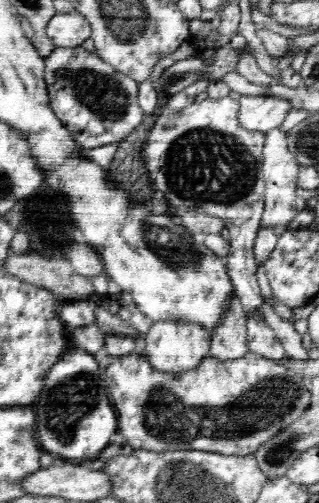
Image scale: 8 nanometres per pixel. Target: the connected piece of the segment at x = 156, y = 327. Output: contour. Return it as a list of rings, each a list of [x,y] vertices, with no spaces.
[[[156,321],[146,334],[147,360],[152,369],[162,373],[184,373],[201,364],[209,355],[212,332],[191,321]]]

